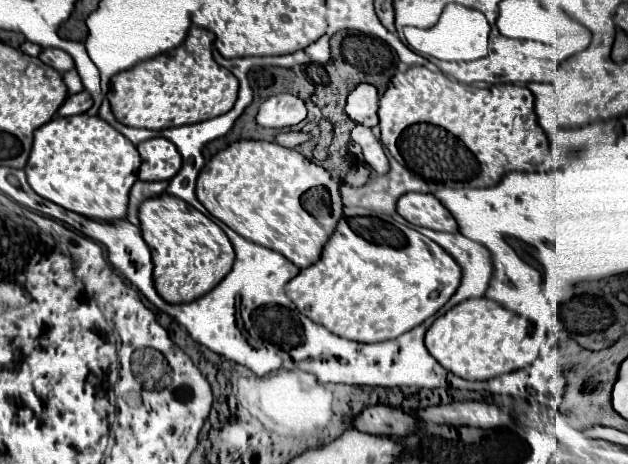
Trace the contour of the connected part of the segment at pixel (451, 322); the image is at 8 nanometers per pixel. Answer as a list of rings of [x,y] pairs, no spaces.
[[[480,297],[462,301],[460,305],[438,317],[426,331],[424,343],[430,355],[446,371],[462,379],[484,381],[530,365],[538,357],[538,349],[544,339],[546,333],[538,331],[536,325],[528,319],[504,309],[496,301]]]

